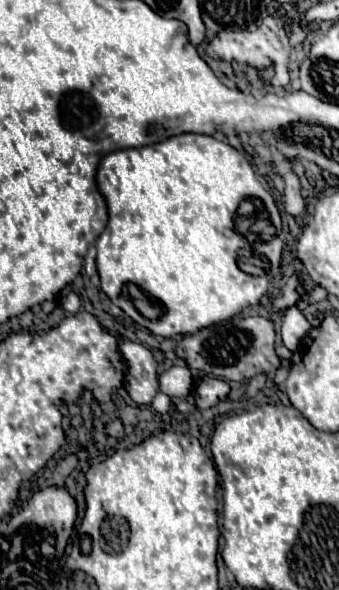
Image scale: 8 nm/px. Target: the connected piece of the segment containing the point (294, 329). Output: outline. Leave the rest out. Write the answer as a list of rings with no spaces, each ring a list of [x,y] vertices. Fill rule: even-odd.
[[[289,307],[283,319],[283,327],[281,327],[281,337],[283,337],[285,347],[289,351],[295,351],[309,331],[311,331],[311,325],[305,319],[305,315],[297,307]]]

